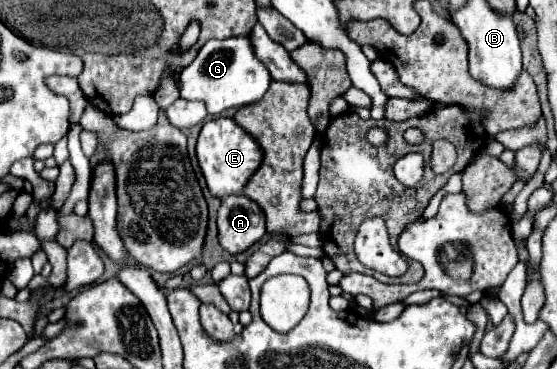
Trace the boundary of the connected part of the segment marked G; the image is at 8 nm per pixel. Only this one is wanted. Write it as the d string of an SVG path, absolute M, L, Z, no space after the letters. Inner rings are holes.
M230 37L230 39L210 39L198 51L196 59L184 67L178 75L180 99L186 101L202 101L208 109L208 115L220 115L232 107L244 107L262 99L266 89L270 87L270 73L260 63L250 47L248 37Z

